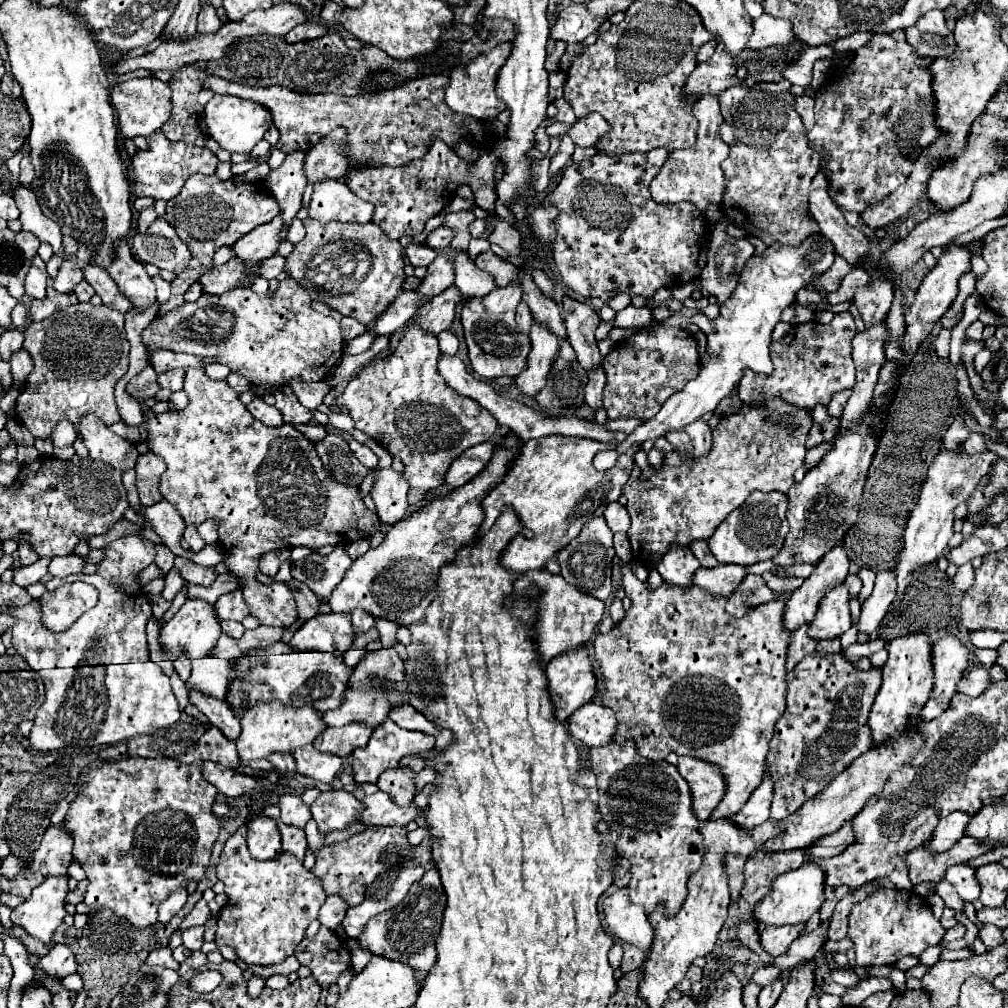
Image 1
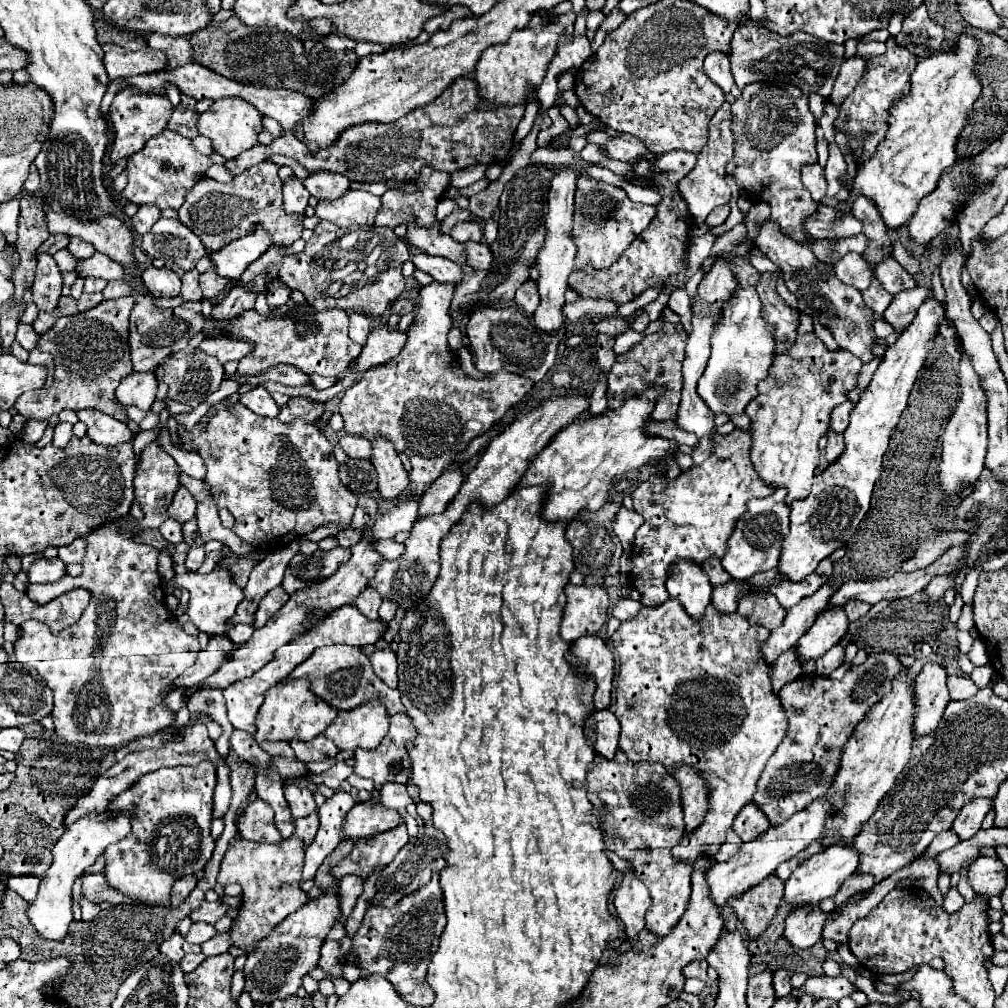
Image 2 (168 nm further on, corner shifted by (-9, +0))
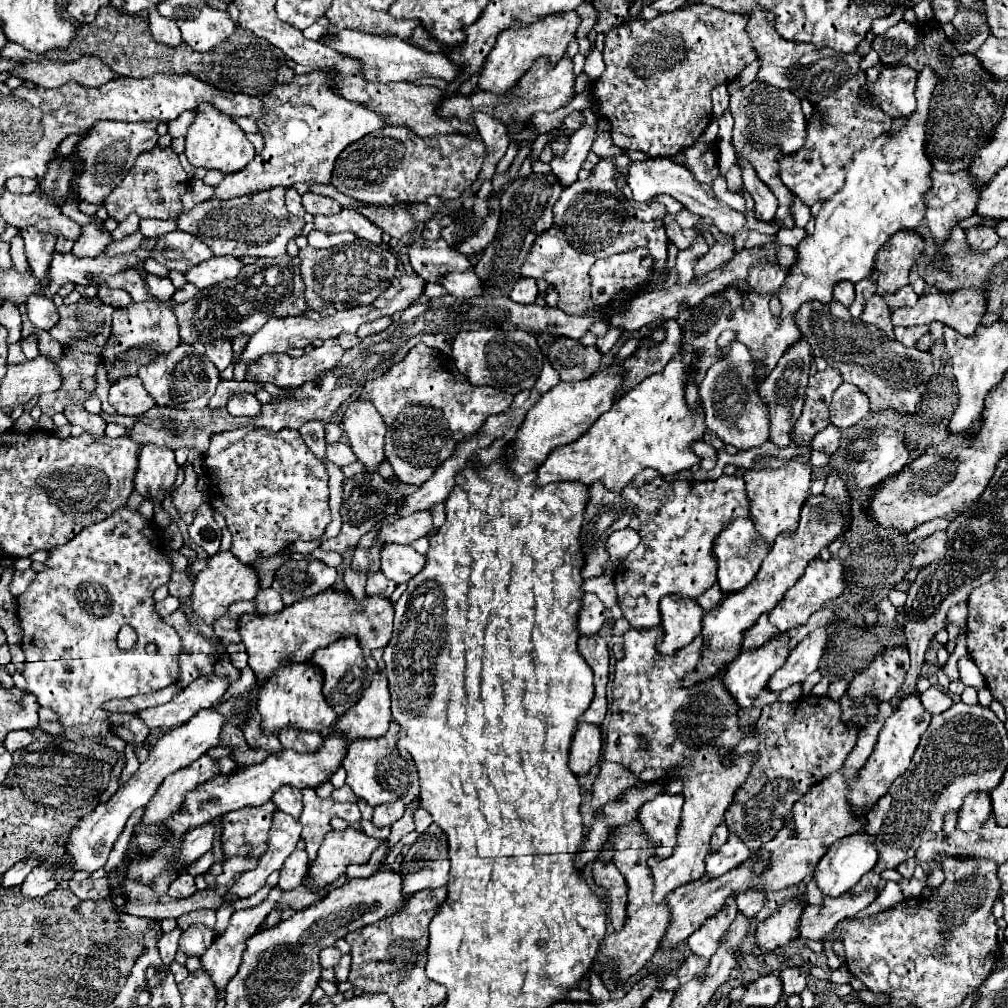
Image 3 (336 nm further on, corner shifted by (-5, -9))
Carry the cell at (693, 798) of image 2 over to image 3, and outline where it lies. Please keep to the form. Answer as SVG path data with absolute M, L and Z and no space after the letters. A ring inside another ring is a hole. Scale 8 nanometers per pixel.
M659 794L645 802L639 810L639 820L647 836L657 844L655 856L669 858L677 846L677 832L681 824L681 794Z

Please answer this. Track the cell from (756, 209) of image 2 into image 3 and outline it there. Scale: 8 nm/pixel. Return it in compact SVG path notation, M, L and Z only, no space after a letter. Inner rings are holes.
M753 168L743 170L743 184L745 190L751 194L751 198L755 200L755 218L769 222L777 210L777 198L773 196L773 192L769 192L769 188L761 184L761 180L757 180Z

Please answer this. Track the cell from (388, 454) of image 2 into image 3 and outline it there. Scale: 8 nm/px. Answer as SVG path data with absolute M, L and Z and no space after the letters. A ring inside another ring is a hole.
M353 400L347 404L343 428L349 436L357 460L365 466L367 472L377 472L379 464L385 460L385 424L379 412L369 402Z

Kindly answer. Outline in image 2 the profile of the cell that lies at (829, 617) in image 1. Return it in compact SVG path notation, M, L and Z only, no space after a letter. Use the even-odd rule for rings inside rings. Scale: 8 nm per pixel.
M841 607L819 613L811 629L797 641L797 661L803 665L807 661L819 659L825 651L841 641L841 637L847 633L847 627L849 619Z

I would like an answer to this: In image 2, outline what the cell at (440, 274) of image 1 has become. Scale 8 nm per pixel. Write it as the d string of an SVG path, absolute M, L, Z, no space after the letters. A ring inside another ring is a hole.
M437 281L423 287L421 305L415 323L409 329L409 339L405 343L405 349L389 363L365 371L361 379L345 391L339 405L339 413L345 419L345 431L363 435L367 439L373 435L389 437L397 453L405 453L411 459L409 479L417 485L431 485L443 473L443 467L447 467L453 461L455 453L465 451L471 439L489 431L493 423L497 423L503 417L503 413L515 403L519 403L525 397L525 393L533 387L529 379L507 371L497 371L493 375L487 375L485 379L471 379L463 373L457 355L447 345L447 331L453 325L449 317L453 291L455 291L453 285L437 283Z

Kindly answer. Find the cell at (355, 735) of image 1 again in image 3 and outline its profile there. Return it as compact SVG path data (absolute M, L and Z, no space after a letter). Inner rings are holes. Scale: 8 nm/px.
M373 674L371 686L363 692L361 700L349 708L333 724L333 734L341 734L347 742L375 740L383 736L391 722L391 698L385 674Z

